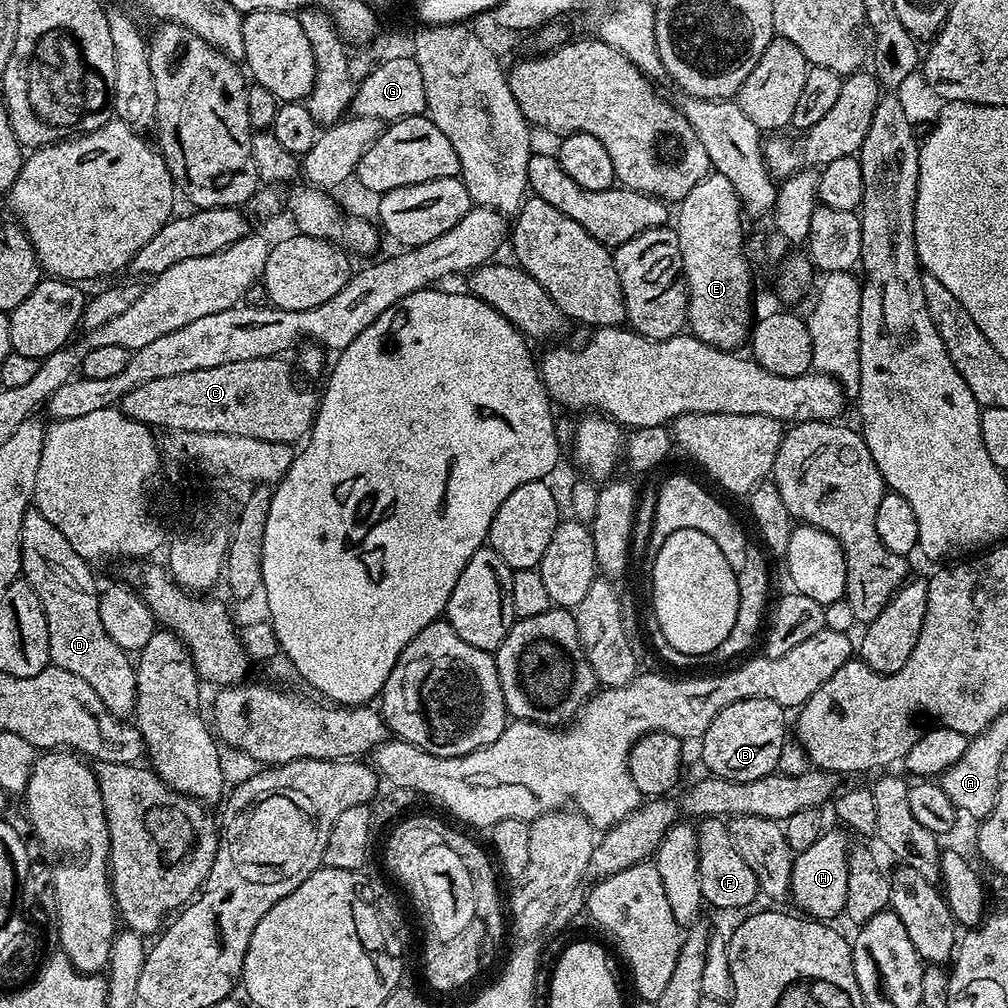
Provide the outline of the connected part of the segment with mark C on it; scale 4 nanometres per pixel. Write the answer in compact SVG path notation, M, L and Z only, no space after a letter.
M267 356L266 358L254 358L242 362L226 362L226 366L218 366L217 368L190 370L182 374L174 374L170 378L154 378L150 382L138 384L134 390L130 390L122 397L122 411L128 418L136 420L138 423L149 424L156 430L167 430L169 432L221 432L222 434L234 434L242 438L258 438L266 442L282 442L283 444L295 445L296 440L303 441L312 430L312 421L316 419L318 396L317 393L314 394L310 389L303 388L299 384L301 381L298 379L293 365L289 361L288 364L284 361L284 358Z

